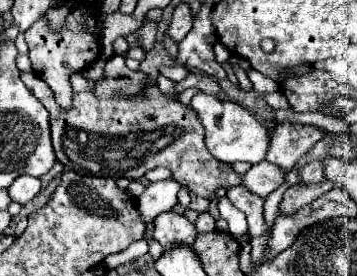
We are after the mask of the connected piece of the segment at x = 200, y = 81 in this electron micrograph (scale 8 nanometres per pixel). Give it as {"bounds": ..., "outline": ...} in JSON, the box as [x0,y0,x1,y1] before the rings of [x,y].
{"bounds":[175,73,221,95],"outline":[[[191,73],[182,81],[175,82],[175,87],[178,93],[191,87],[195,87],[206,94],[216,95],[221,92],[221,87],[215,80],[199,73]]]}

